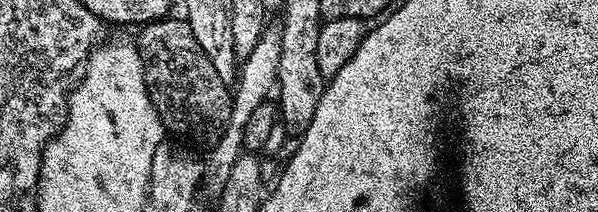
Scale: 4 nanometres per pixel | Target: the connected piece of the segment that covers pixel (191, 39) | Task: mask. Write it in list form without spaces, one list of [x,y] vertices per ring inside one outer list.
[[[187,19],[154,20],[139,29],[138,47],[142,57],[142,75],[148,87],[151,107],[158,110],[161,122],[169,133],[197,136],[215,142],[230,122],[233,93],[230,85],[218,78],[214,62],[198,44]]]

